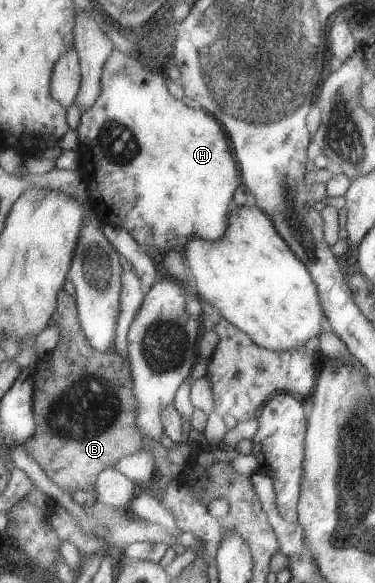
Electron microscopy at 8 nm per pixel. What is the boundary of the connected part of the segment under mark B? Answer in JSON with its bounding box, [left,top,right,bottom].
[25,289,145,494]

